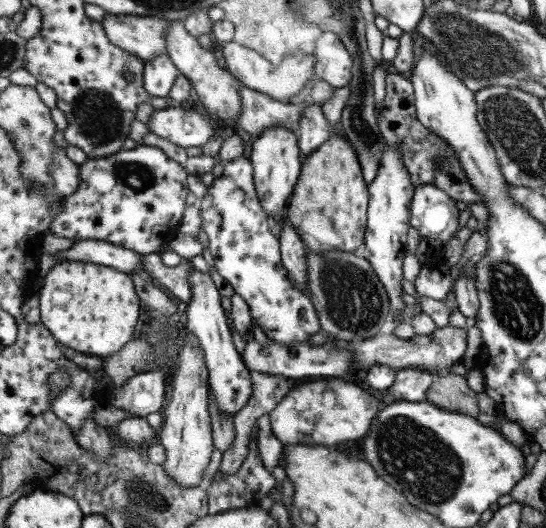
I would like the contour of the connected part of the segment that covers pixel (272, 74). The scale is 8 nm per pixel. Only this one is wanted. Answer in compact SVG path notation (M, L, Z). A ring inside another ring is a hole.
M225 42L221 47L223 57L225 59L225 67L231 71L243 85L250 87L250 89L258 90L273 97L274 99L281 100L290 99L297 100L298 91L306 85L308 79L315 80L314 64L316 63L315 50L307 53L307 51L297 51L294 55L290 55L280 65L274 65L264 55L258 53L235 42Z

